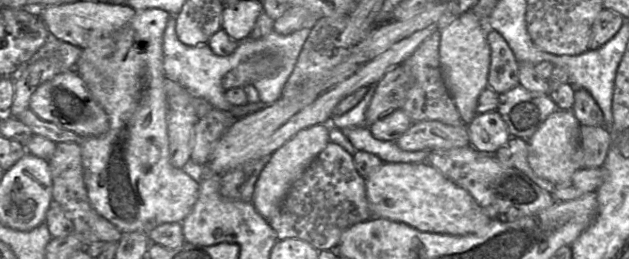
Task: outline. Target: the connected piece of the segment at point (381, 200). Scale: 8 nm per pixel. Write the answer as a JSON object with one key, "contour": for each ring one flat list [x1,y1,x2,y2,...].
{"contour":[[383,162,365,180,372,218,404,223,422,232,454,236,479,232,491,220,468,191,427,162]]}

